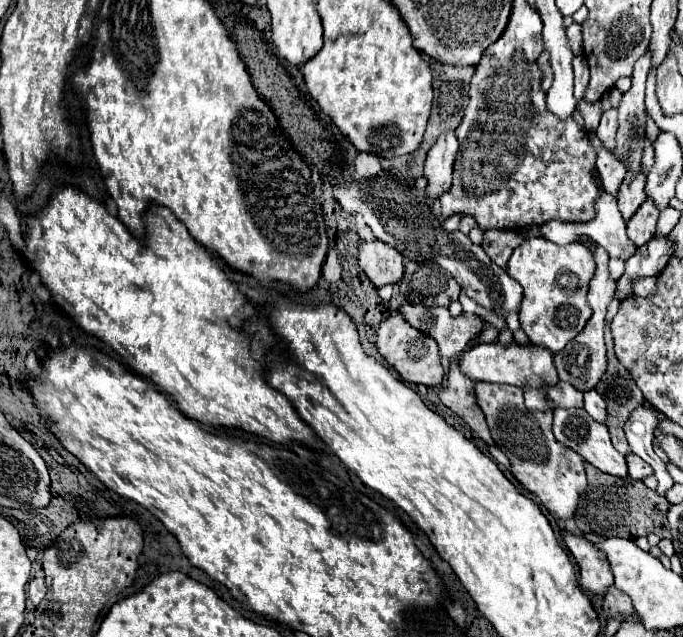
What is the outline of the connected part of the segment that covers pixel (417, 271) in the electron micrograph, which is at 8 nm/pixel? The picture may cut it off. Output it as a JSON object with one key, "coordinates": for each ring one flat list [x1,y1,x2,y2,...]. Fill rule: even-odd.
{"coordinates":[[407,261,399,291,401,297,409,303,423,303,427,307,449,307,451,301,457,301,461,287,441,265,435,265,431,261]]}

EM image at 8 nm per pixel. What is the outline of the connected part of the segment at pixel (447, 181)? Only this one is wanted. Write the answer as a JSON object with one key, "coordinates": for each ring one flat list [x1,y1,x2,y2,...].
{"coordinates":[[453,131,443,133,443,137,437,139,437,143,427,153,425,161,425,179,427,189,425,195,429,199,437,199,451,187,451,173,453,173,453,161,457,155,459,143,455,139]]}

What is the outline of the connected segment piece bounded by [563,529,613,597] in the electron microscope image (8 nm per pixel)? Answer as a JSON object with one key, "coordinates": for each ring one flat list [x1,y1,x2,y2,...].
{"coordinates":[[567,529,563,531,563,539,579,565,581,587,589,589,597,597,603,597,605,591,613,585,613,573,607,565,607,555,595,549,595,545,589,543,585,537,575,535]]}

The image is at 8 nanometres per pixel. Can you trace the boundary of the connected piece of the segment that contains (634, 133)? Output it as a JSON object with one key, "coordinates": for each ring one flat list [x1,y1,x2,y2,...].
{"coordinates":[[645,53,637,59,633,67,633,85,623,95,619,105,619,131,617,131,617,147,615,157,631,165,631,169,641,167,641,153,643,153,643,131,645,131,645,81,649,73,651,55]]}

